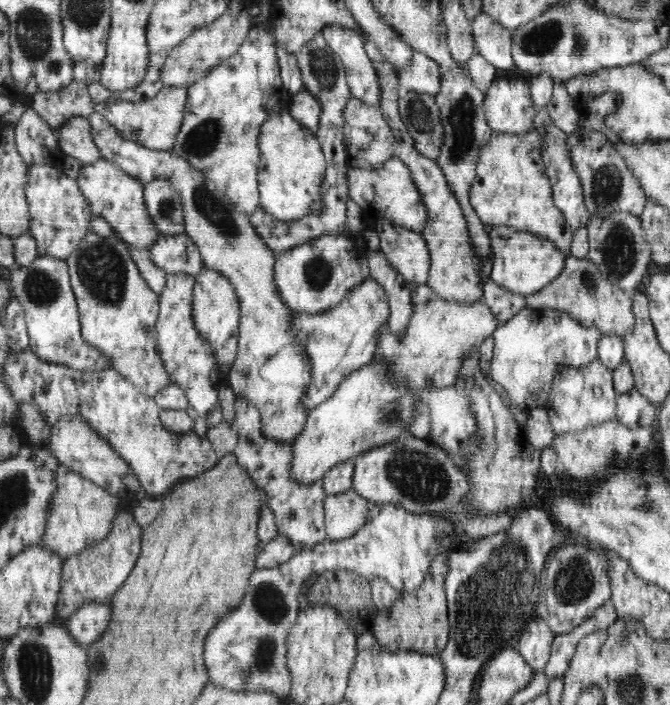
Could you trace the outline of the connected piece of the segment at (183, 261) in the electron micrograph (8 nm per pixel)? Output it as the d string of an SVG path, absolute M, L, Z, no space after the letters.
M185 233L160 235L149 251L153 263L167 274L186 273L195 277L203 268L198 246Z

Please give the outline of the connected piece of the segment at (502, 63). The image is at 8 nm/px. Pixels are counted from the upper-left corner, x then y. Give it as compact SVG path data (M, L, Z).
M480 12L471 21L473 41L478 53L498 70L512 70L514 57L512 57L512 35L507 28L485 12Z

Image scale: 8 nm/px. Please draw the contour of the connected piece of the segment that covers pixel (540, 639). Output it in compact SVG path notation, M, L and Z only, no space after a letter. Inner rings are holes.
M534 618L526 624L518 640L518 653L534 671L540 671L548 663L555 634L541 620Z

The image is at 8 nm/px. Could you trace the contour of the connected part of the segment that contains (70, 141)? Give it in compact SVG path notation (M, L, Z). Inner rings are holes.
M74 116L66 121L56 133L58 147L80 165L90 165L101 160L101 154L92 139L91 125L87 118Z

